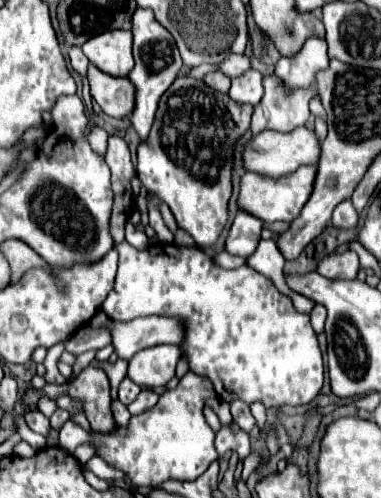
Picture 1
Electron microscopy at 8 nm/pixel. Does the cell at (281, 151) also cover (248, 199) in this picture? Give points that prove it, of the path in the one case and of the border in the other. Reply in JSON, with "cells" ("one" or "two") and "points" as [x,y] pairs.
{"cells":"two","points":[[247,171],[259,173],[262,177],[282,178],[291,172],[295,172],[299,166],[317,165]]}

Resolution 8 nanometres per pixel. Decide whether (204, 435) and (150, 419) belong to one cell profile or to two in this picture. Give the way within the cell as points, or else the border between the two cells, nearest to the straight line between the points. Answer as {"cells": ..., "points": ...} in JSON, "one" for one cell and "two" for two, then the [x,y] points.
{"cells":"one","points":[[155,418]]}

